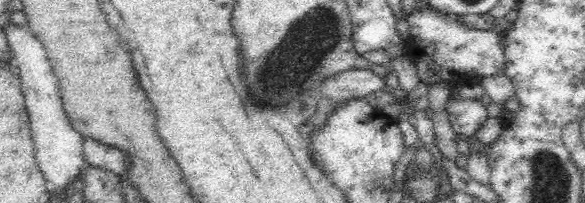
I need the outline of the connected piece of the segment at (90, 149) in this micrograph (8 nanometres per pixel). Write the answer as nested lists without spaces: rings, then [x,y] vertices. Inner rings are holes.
[[[96,140],[83,143],[84,159],[86,165],[100,167],[106,171],[116,173],[121,177],[128,174],[130,160],[124,150]]]

